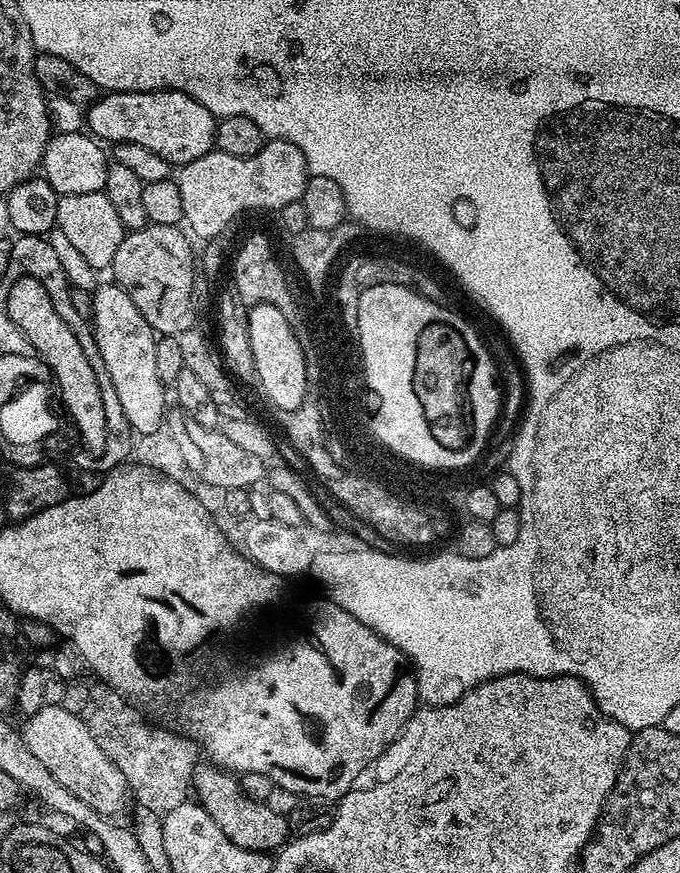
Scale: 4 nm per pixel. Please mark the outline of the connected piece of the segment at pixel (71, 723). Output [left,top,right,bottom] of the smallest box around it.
[22,702,128,818]

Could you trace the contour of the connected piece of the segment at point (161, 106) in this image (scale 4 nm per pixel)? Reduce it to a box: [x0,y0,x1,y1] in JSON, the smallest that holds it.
[87,92,217,166]

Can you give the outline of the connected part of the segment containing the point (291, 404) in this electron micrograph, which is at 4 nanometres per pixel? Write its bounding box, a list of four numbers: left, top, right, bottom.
[247,304,306,411]

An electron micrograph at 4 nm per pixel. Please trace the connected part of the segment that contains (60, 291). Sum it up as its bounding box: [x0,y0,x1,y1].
[9,235,134,468]

